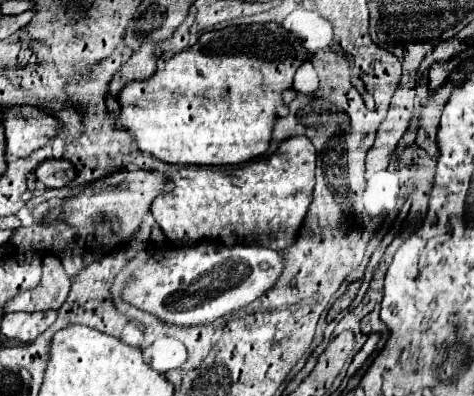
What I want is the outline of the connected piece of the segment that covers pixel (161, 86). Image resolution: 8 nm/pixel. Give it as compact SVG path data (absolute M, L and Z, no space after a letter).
M220 29L220 31L208 31L200 35L198 43L190 49L180 51L168 61L162 61L156 73L148 81L130 81L118 97L120 101L120 123L138 139L138 147L144 153L150 153L166 163L178 163L178 165L242 165L248 163L256 157L262 157L270 149L272 141L272 131L274 123L278 119L278 107L284 105L284 91L292 89L292 77L296 73L298 65L294 57L254 57L254 53L238 53L238 49L230 49L230 29Z

